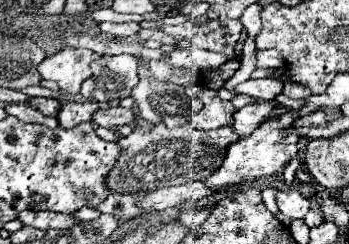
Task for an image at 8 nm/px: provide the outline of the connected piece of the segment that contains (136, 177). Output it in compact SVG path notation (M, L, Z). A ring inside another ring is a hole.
M186 122L176 128L156 124L150 132L134 130L130 136L120 140L122 154L116 168L108 174L108 188L110 192L136 194L140 190L156 190L172 184L184 184L188 180L206 180L222 166L228 146L236 140L240 138L230 126L204 132Z

